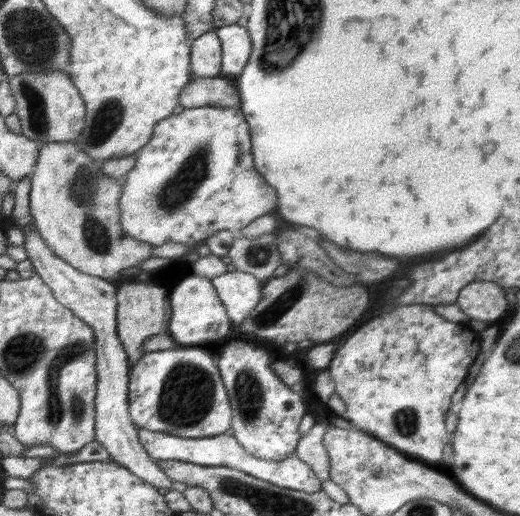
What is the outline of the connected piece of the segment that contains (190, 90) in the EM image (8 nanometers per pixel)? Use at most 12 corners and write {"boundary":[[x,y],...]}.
{"boundary":[[192,75],[179,105],[240,106],[226,79]]}

